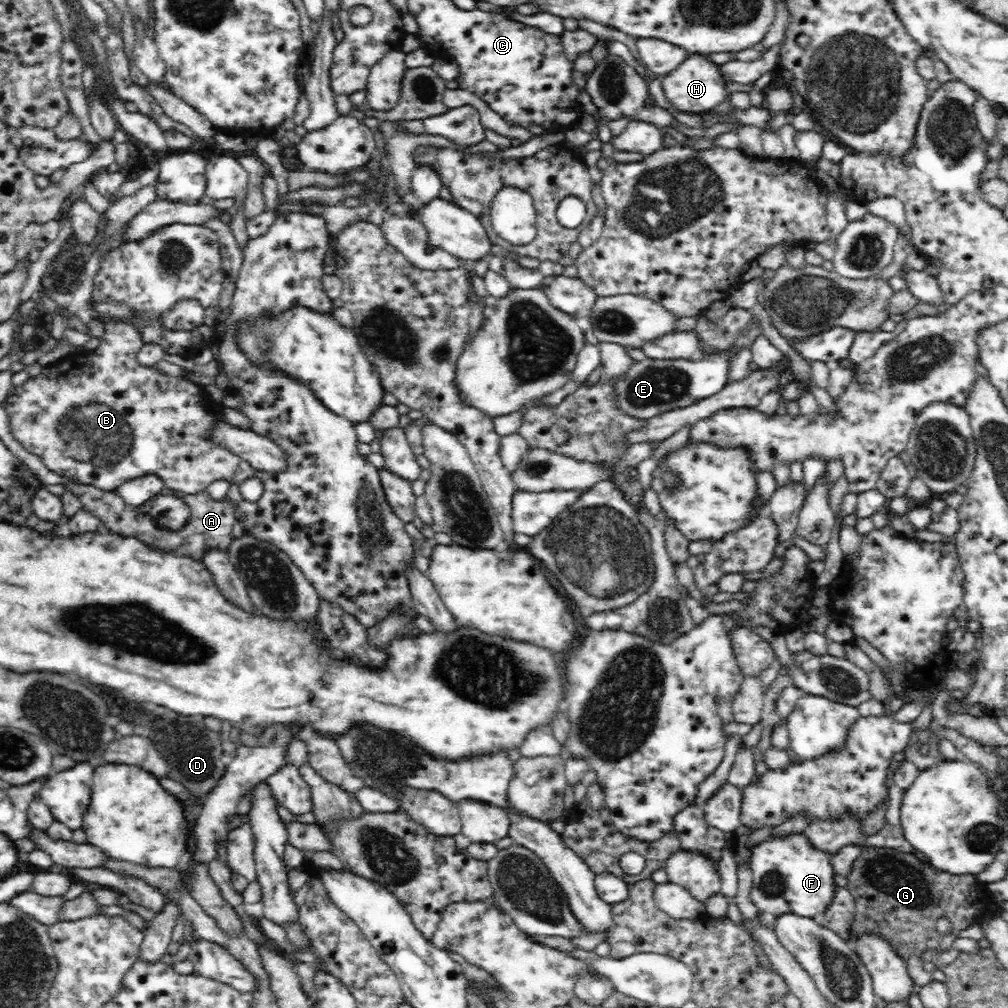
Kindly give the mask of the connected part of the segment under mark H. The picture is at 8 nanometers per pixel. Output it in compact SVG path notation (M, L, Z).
M690 53L674 70L661 77L661 86L667 99L676 108L688 113L710 110L730 100L730 81L724 66L716 63L712 55Z

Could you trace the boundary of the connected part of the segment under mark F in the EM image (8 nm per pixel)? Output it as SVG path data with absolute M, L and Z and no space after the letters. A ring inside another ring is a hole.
M803 831L771 833L760 844L749 848L749 852L749 866L753 875L751 898L758 910L772 915L794 911L798 915L812 917L825 910L833 896L831 853L814 846Z

